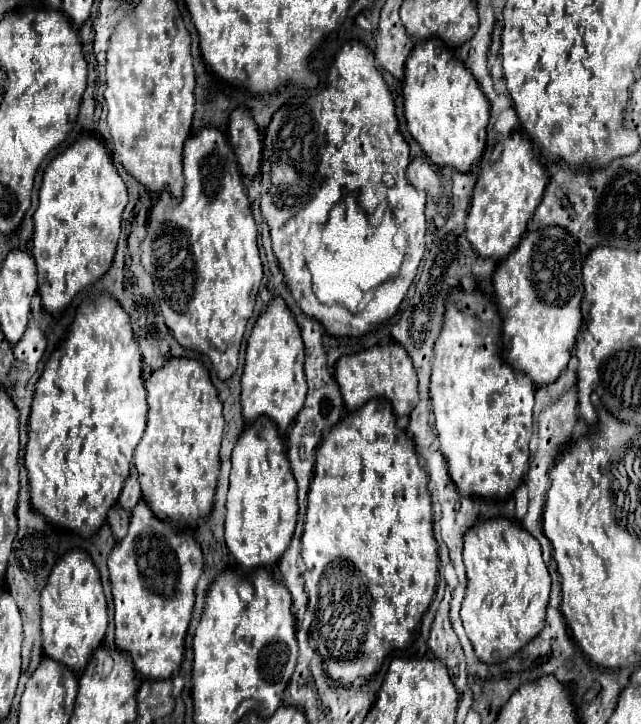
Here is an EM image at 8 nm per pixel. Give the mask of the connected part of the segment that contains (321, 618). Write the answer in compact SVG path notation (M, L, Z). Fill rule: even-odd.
M370 400L344 420L340 420L316 450L316 470L312 476L312 486L308 488L308 512L304 520L304 534L302 534L302 560L304 560L304 584L308 592L308 610L312 612L310 636L318 646L318 654L324 660L326 672L332 680L348 686L358 682L360 678L372 676L380 670L384 656L394 650L410 644L414 632L420 628L420 618L428 610L438 582L438 546L432 534L432 502L428 490L428 476L420 466L420 458L414 450L414 440L406 434L406 430L396 426L396 416L392 404L388 400Z

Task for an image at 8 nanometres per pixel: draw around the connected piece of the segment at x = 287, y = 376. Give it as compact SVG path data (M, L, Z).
M276 296L270 306L258 316L246 348L246 366L242 374L242 414L246 422L258 416L268 416L278 424L284 436L296 414L304 406L306 376L304 376L304 342L300 338L300 326L292 314L288 314L286 302Z

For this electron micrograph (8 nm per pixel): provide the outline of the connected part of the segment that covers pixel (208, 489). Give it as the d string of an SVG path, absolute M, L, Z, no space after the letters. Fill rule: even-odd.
M172 358L168 366L162 370L154 370L146 376L148 390L148 424L144 436L134 452L134 466L138 472L138 482L142 486L142 496L148 500L150 508L158 518L170 520L176 526L194 528L200 518L206 518L212 510L218 470L220 470L220 440L224 432L222 418L222 402L214 384L210 382L210 374L204 364L186 358Z

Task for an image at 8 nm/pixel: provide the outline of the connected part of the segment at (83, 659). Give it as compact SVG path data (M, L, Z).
M72 550L56 562L42 590L42 640L46 656L70 666L76 674L84 670L92 652L102 644L108 626L106 598L98 568L84 550Z

